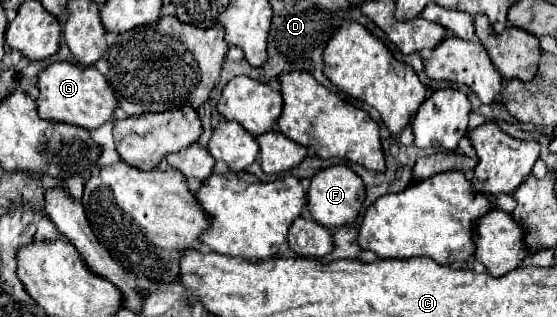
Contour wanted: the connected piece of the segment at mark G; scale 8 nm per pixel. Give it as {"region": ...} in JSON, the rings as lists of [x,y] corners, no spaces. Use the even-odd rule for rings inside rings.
{"region":[[[66,61],[52,63],[48,69],[42,71],[42,77],[38,79],[38,89],[40,99],[36,101],[36,105],[42,119],[70,123],[84,129],[96,129],[106,121],[112,121],[118,109],[118,99],[110,89],[108,79],[96,67],[80,67]]]}

